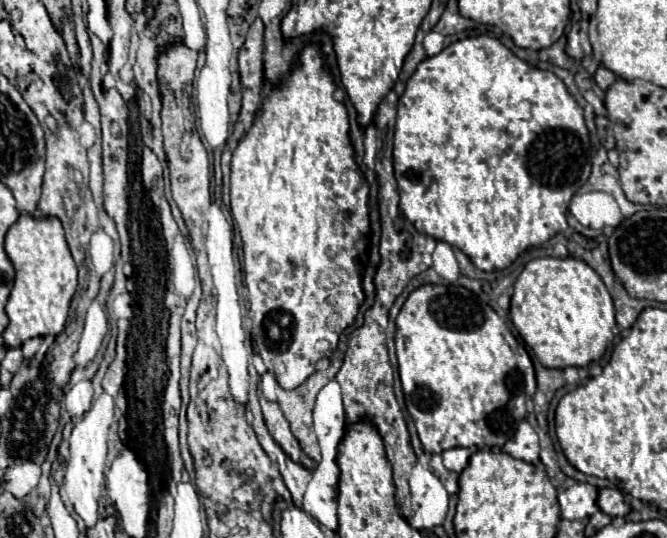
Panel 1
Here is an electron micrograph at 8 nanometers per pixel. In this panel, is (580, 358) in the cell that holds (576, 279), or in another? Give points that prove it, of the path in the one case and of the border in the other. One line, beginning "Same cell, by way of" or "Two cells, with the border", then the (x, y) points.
Same cell, by way of (579, 295), (585, 327), (582, 358)

